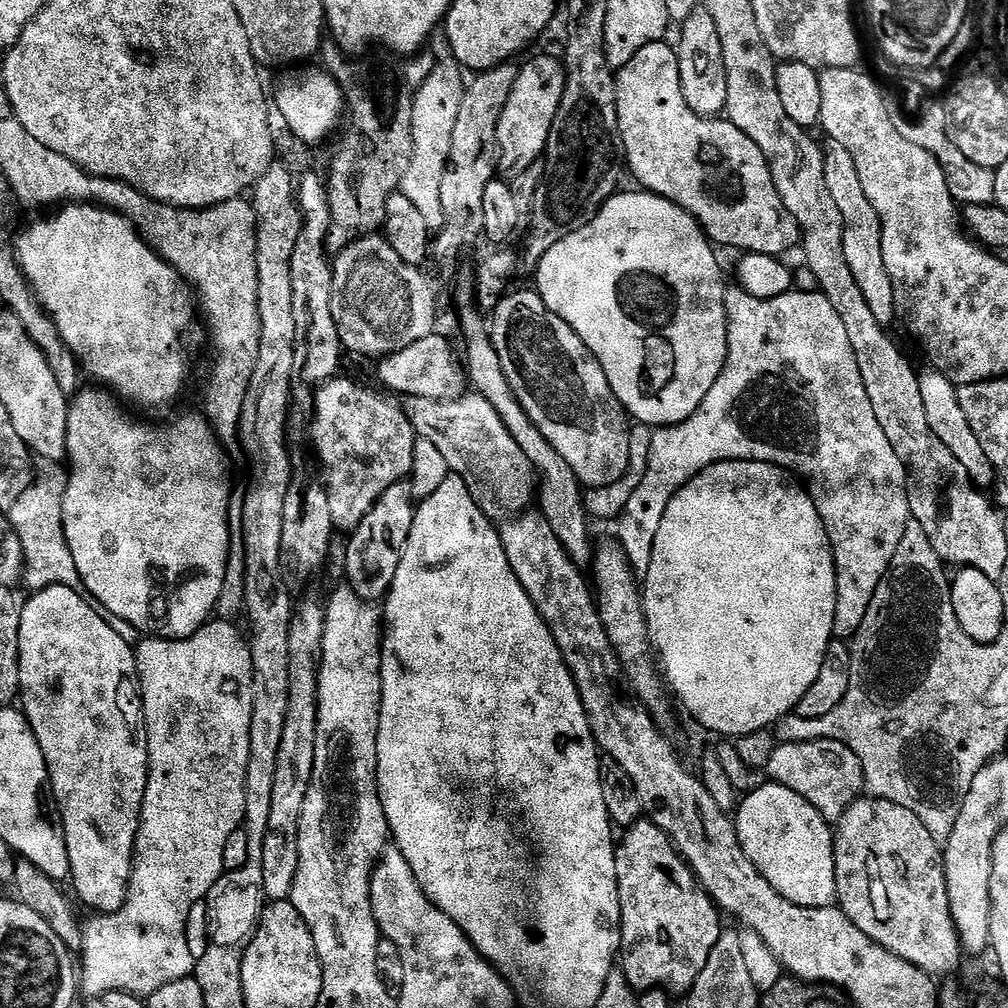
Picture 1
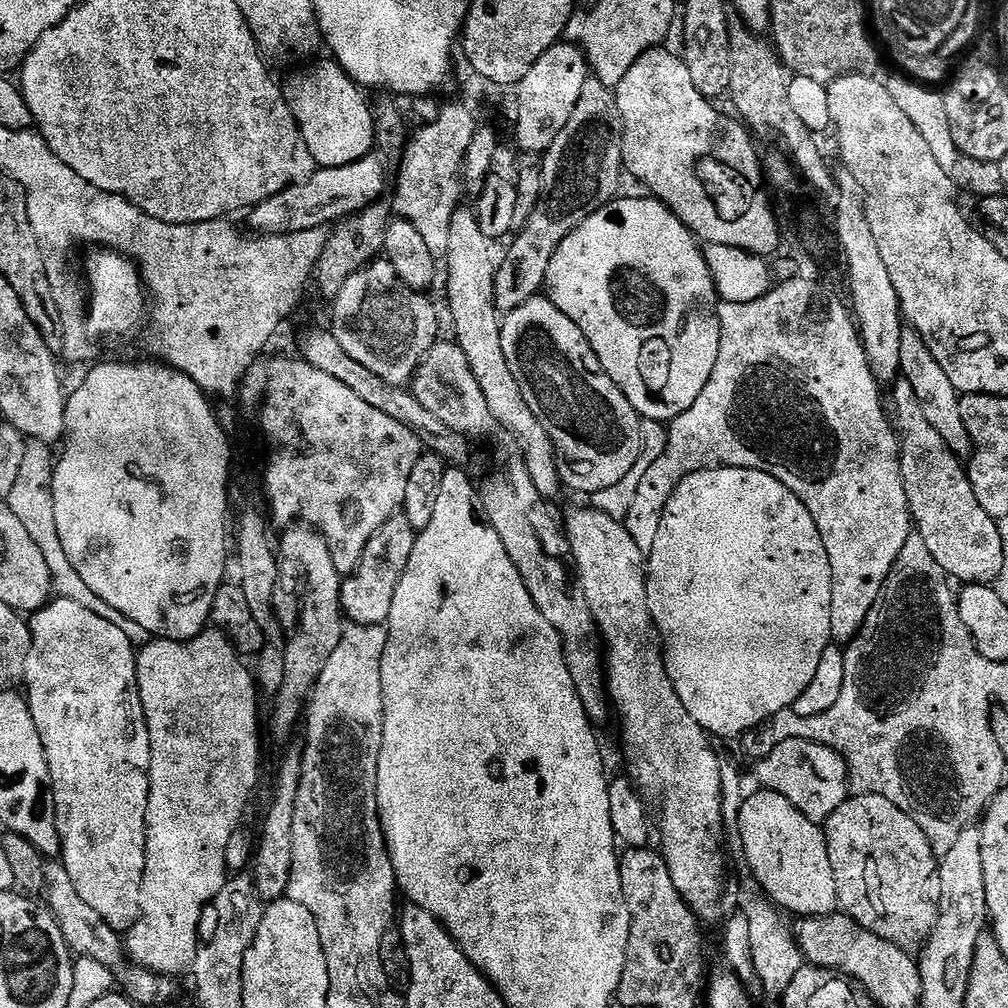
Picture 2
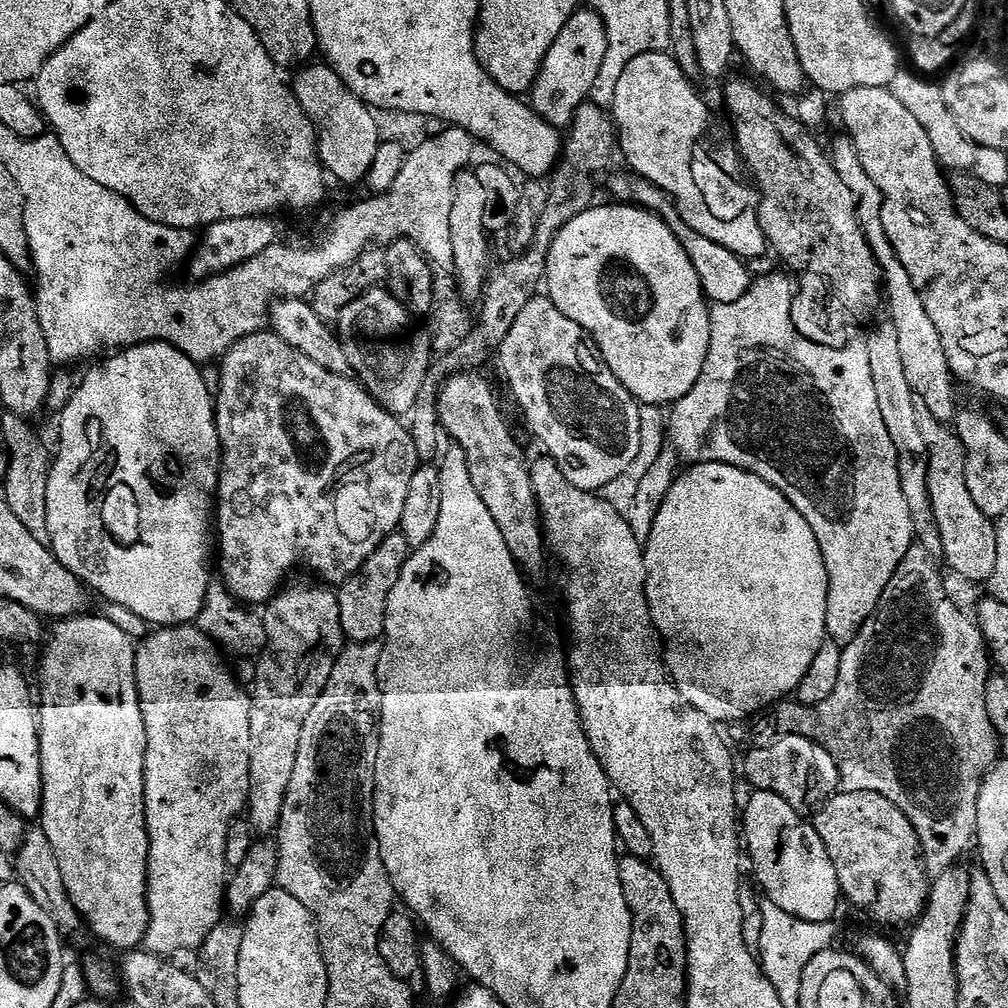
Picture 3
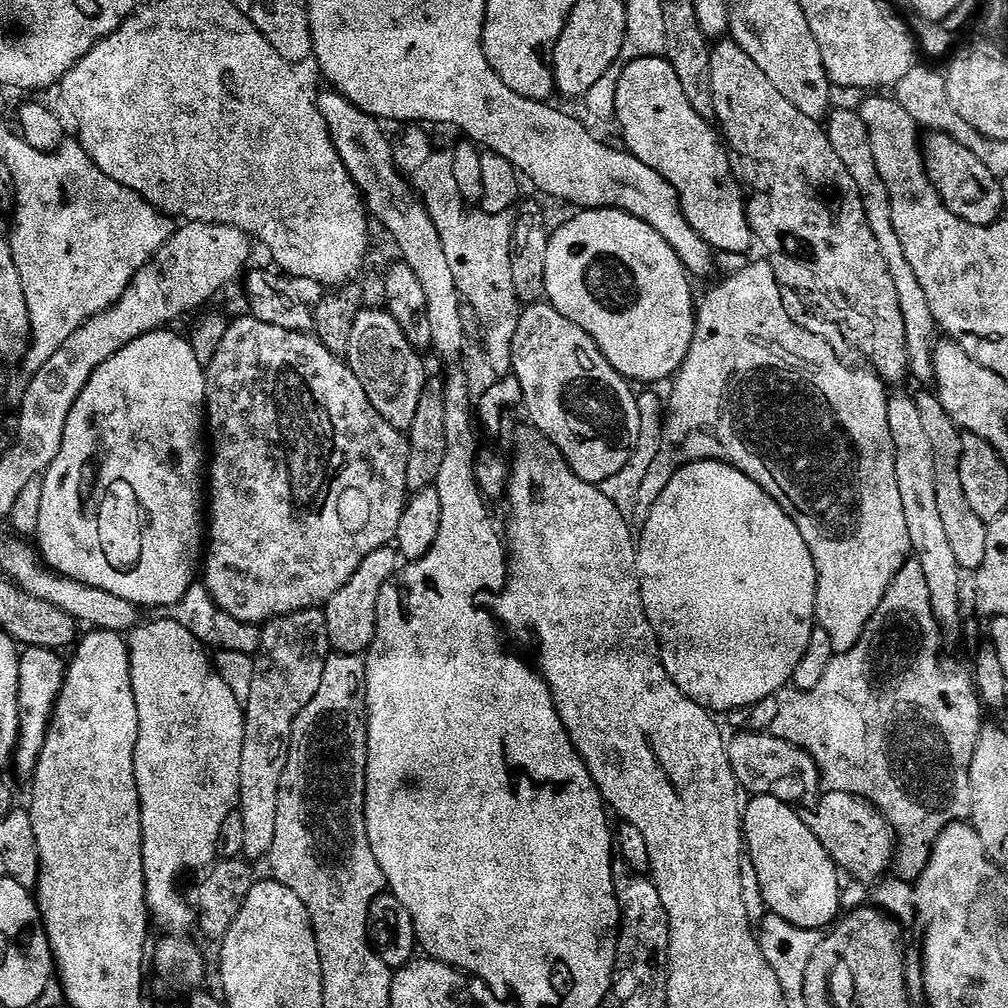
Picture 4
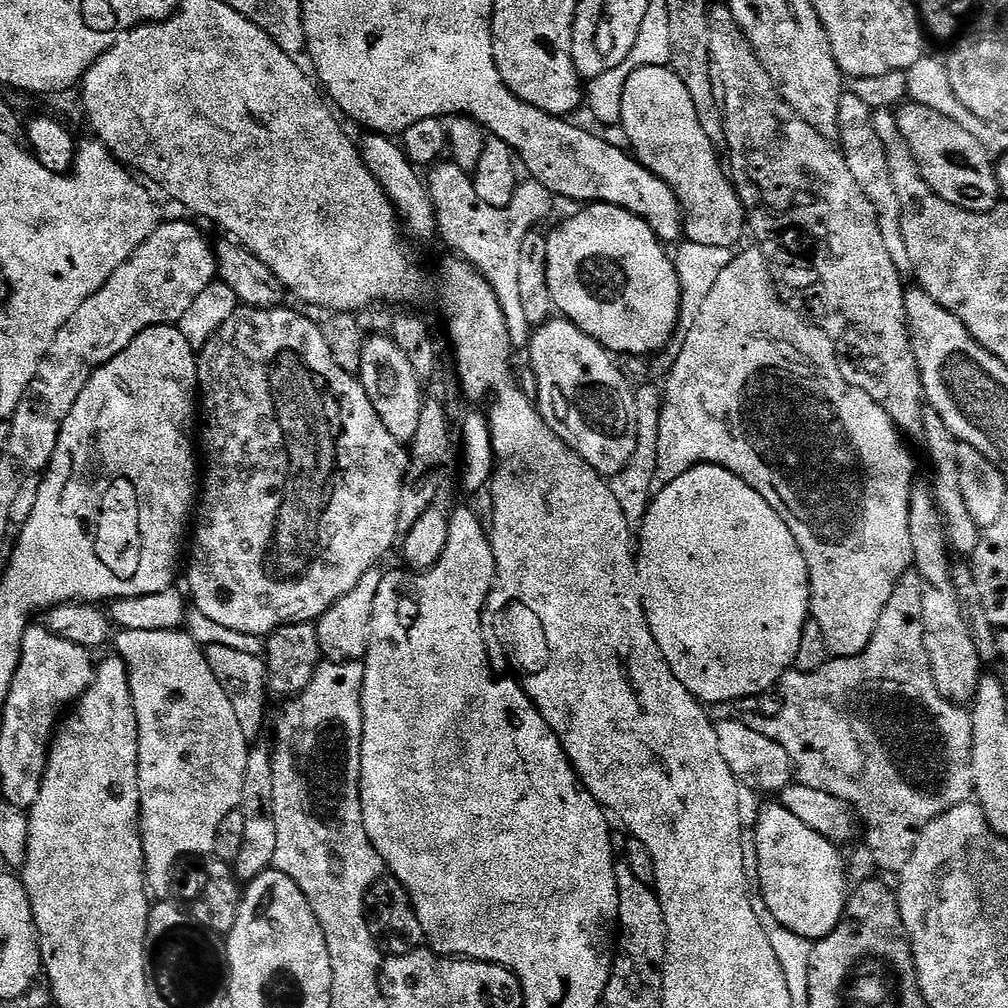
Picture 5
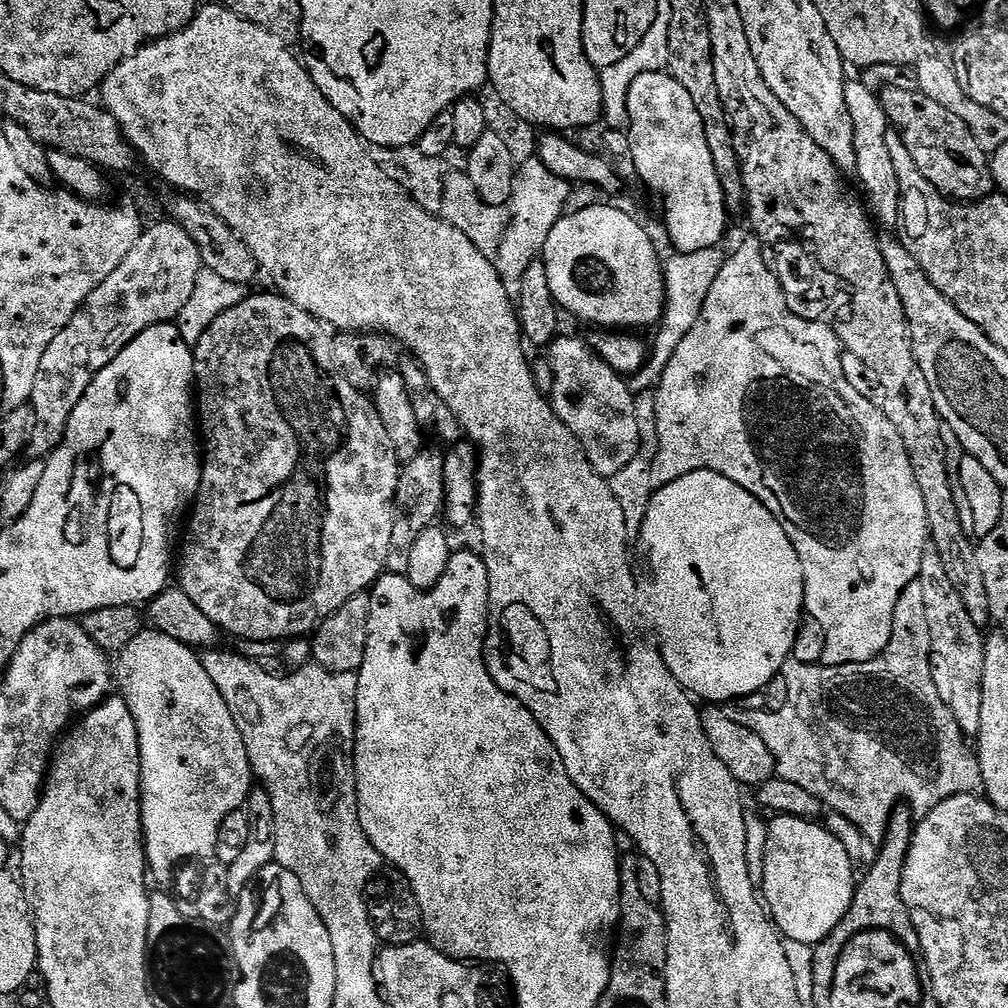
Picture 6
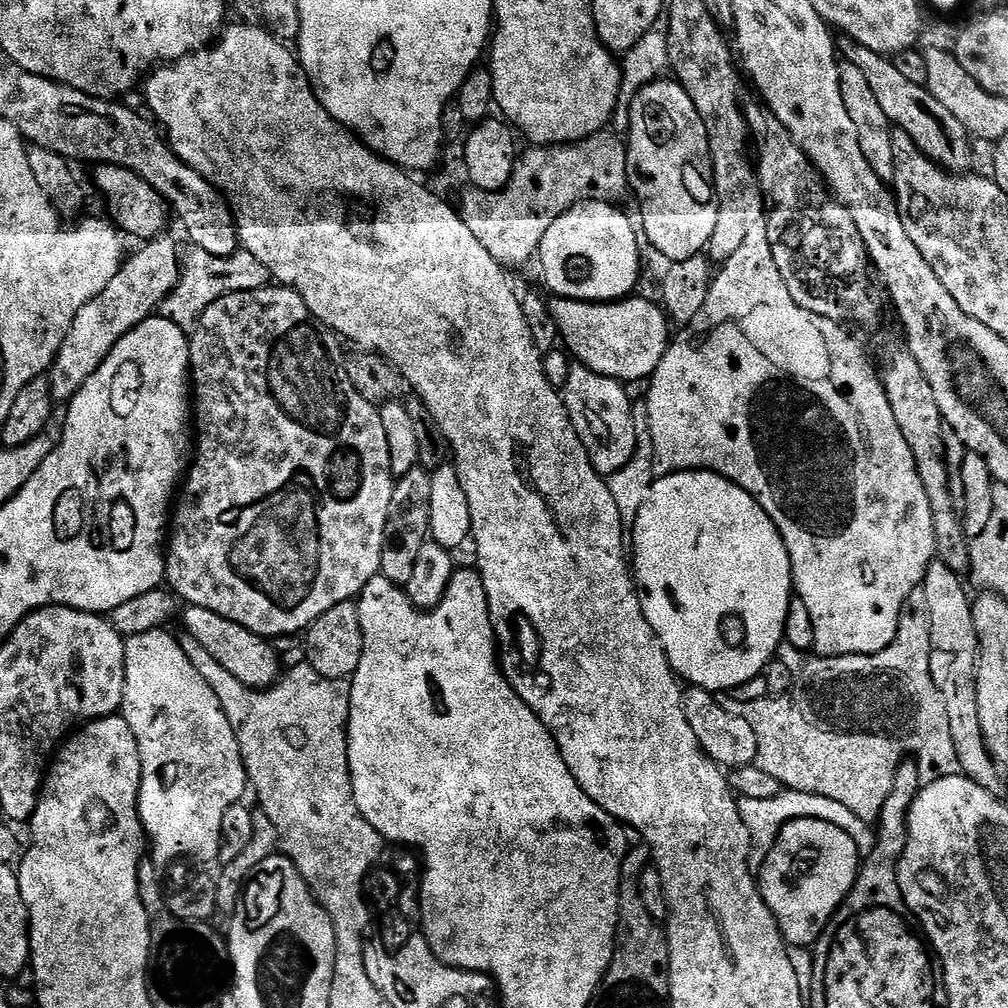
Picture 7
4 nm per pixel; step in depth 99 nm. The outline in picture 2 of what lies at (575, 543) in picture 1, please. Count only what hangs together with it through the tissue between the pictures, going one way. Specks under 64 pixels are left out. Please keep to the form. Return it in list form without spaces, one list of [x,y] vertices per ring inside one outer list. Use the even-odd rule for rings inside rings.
[[[464,206],[457,207],[450,218],[446,253],[448,312],[452,315],[452,328],[456,331],[454,340],[459,344],[462,354],[466,354],[466,362],[470,362],[474,378],[478,378],[478,386],[482,386],[482,394],[490,405],[490,414],[494,414],[511,443],[523,456],[526,470],[530,470],[530,478],[534,486],[538,486],[538,494],[552,502],[562,492],[560,461],[550,434],[546,434],[542,422],[534,418],[534,410],[526,406],[526,398],[522,398],[522,390],[518,390],[518,382],[514,382],[514,374],[510,374],[510,362],[506,362],[506,354],[502,354],[501,321],[498,319],[494,298],[497,261],[494,256],[492,260],[492,244],[488,241],[488,236],[489,233],[480,227],[477,213],[473,209],[471,212]]]

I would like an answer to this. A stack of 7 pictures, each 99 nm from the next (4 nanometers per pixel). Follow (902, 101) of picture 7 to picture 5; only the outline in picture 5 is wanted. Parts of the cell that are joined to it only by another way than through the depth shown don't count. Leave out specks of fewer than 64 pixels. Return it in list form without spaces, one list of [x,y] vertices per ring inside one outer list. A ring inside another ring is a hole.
[[[904,102],[895,109],[894,115],[902,138],[906,138],[906,146],[910,146],[912,161],[918,166],[926,186],[930,186],[938,198],[971,212],[988,212],[1001,203],[993,157],[974,134],[962,130],[962,126],[946,118],[946,114],[930,110],[930,106]]]

